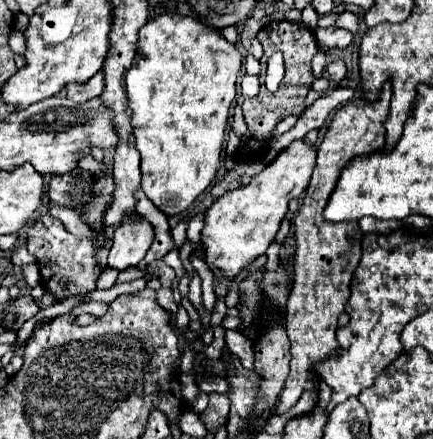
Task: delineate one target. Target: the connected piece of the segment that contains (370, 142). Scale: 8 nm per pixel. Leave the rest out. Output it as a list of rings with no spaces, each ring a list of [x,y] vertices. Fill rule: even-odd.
[[[385,84],[379,102],[355,100],[345,108],[337,110],[333,122],[319,146],[317,164],[301,202],[301,208],[295,216],[295,240],[297,254],[293,264],[293,292],[287,300],[285,328],[291,340],[291,374],[287,378],[285,390],[277,402],[277,412],[287,412],[287,406],[293,406],[305,390],[307,380],[311,378],[311,368],[327,356],[333,356],[337,350],[337,318],[345,310],[347,298],[351,294],[351,278],[361,258],[361,238],[363,232],[357,222],[329,222],[323,218],[327,198],[335,188],[341,170],[359,156],[375,154],[385,144],[383,122],[389,114],[391,86]]]

